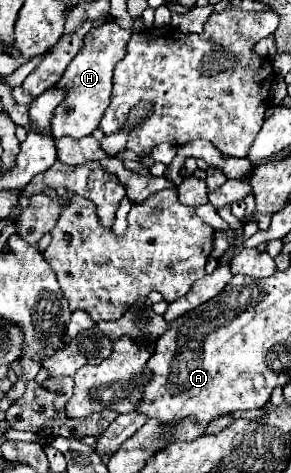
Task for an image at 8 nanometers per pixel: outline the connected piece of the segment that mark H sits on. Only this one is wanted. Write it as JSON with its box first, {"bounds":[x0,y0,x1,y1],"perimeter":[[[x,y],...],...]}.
{"bounds":[51,21,131,141],"perimeter":[[[107,21],[105,27],[97,27],[91,31],[91,35],[87,35],[81,51],[69,63],[69,67],[65,69],[65,73],[59,81],[59,85],[67,87],[69,93],[67,93],[67,99],[55,109],[55,117],[51,121],[55,141],[59,141],[63,137],[81,139],[85,135],[91,135],[99,127],[99,121],[101,121],[103,111],[107,109],[109,97],[111,97],[113,69],[115,69],[115,63],[119,59],[123,59],[129,37],[131,37],[131,33],[121,29],[115,21]]]}

